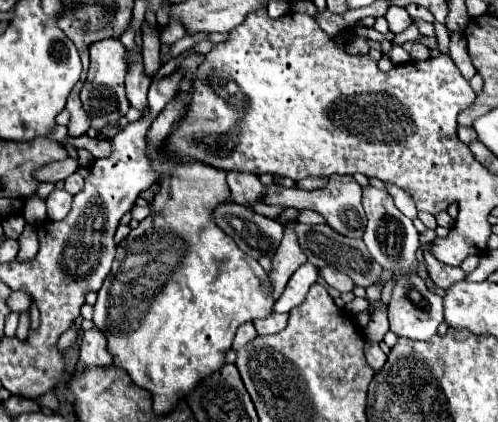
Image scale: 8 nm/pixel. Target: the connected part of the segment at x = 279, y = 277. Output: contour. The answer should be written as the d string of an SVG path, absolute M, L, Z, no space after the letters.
M289 221L289 223L285 225L283 241L281 241L279 249L275 251L275 255L273 255L273 259L271 259L269 281L271 281L271 285L273 285L273 299L275 299L275 301L277 301L279 295L283 293L283 287L287 285L287 279L291 279L293 271L307 261L303 249L301 249L299 243L297 243L295 233L291 231L291 223L293 223L293 221Z

